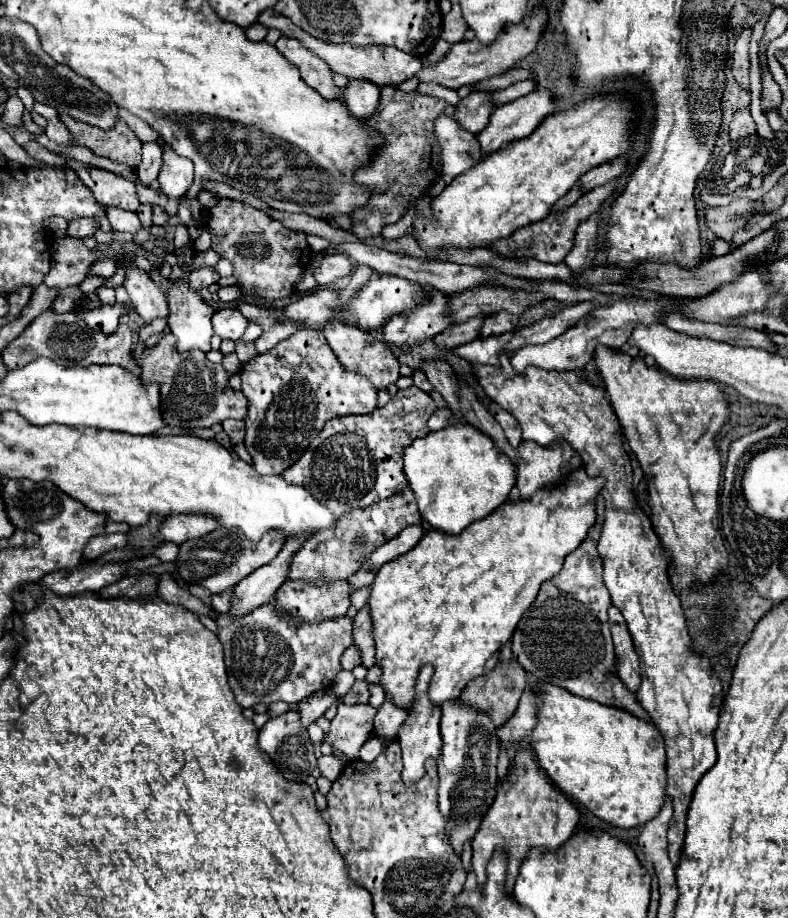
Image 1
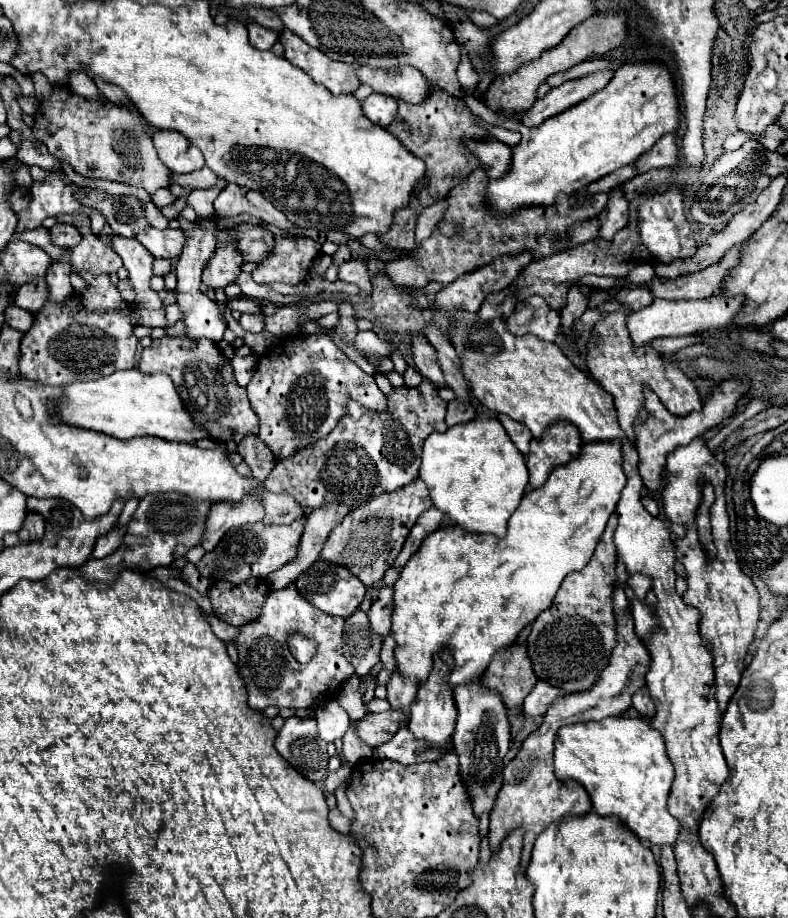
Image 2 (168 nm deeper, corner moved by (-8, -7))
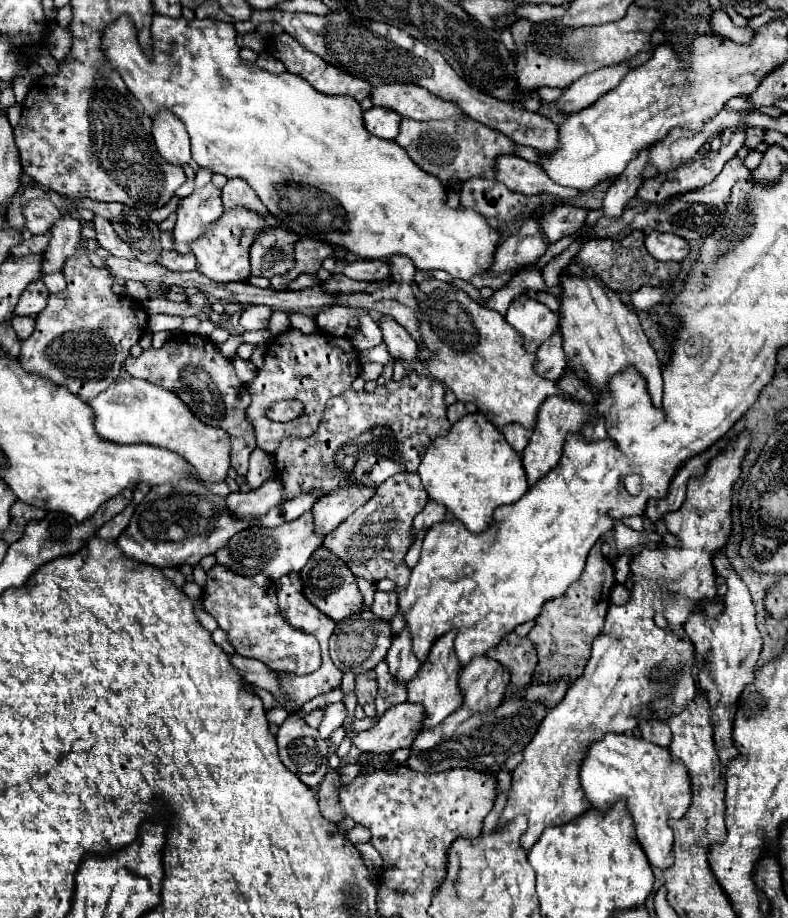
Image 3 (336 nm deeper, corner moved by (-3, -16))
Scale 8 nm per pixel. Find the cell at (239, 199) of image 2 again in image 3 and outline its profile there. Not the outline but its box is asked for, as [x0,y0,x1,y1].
[223,178,267,214]

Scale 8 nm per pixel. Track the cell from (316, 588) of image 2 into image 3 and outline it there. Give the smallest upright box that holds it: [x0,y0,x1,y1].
[301,546,363,620]

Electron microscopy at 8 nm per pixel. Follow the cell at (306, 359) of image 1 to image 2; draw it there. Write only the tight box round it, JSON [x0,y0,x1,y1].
[246,333,386,461]

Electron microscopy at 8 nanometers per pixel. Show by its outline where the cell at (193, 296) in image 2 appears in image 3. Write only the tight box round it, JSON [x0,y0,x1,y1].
[175,182,223,254]

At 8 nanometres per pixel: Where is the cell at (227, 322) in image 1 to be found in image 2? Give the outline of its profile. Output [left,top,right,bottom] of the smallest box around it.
[238,315,264,333]

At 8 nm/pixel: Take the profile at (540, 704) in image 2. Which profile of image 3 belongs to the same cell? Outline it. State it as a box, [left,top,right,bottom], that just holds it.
[527,680,569,708]

